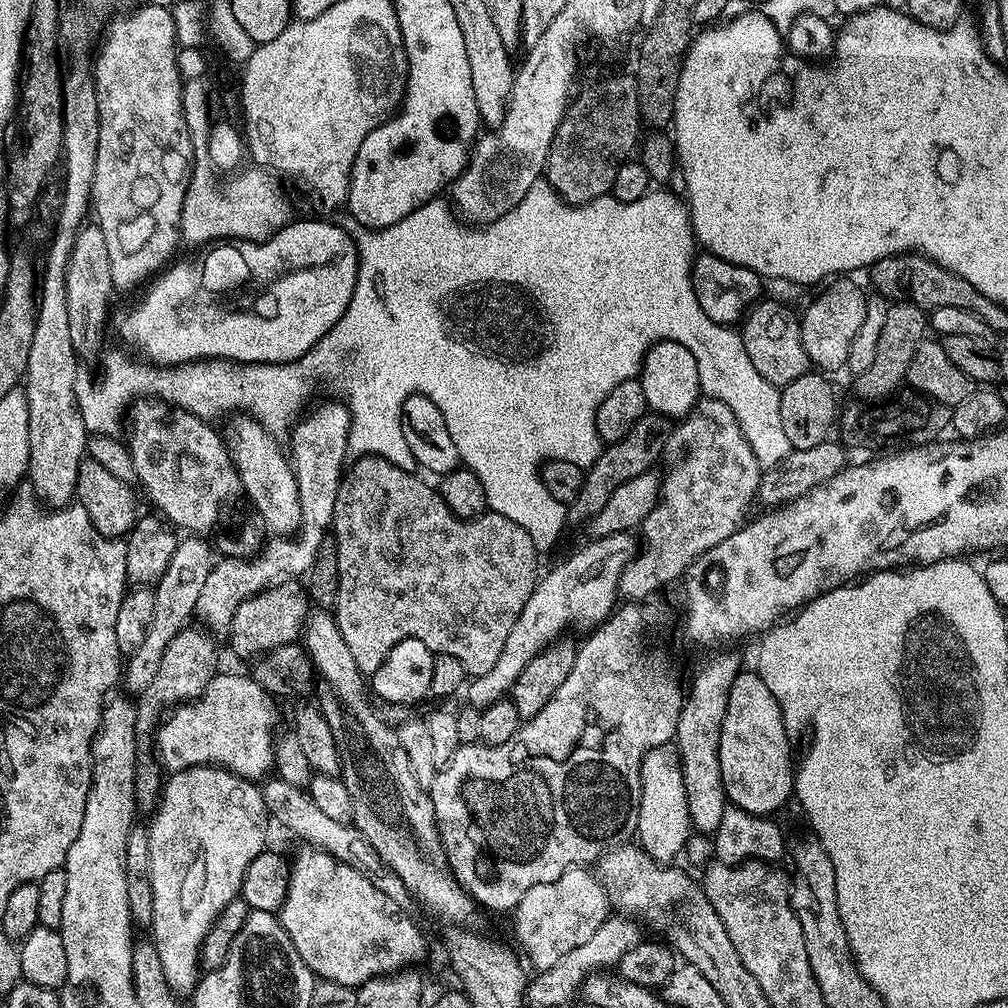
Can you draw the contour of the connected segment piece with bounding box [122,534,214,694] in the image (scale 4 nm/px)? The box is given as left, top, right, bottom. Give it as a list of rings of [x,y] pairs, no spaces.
[[[200,534],[185,535],[177,543],[174,558],[170,558],[170,566],[166,566],[166,574],[162,574],[162,578],[154,585],[154,618],[150,618],[142,646],[138,646],[138,650],[127,657],[122,668],[122,680],[128,683],[129,693],[139,694],[146,686],[150,686],[154,674],[158,674],[158,666],[162,666],[162,654],[166,646],[170,646],[170,638],[174,638],[186,626],[188,615],[191,617],[195,611],[198,594],[202,592],[206,574],[210,574],[214,563],[212,548],[204,540],[207,539]]]

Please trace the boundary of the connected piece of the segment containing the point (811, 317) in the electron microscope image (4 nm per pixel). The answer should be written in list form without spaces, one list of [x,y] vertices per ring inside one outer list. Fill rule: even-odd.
[[[836,278],[827,285],[825,292],[820,292],[808,304],[804,316],[799,317],[800,337],[809,361],[817,369],[833,374],[839,368],[843,369],[848,362],[850,345],[866,319],[866,306],[869,293],[863,292],[852,278]],[[817,364],[817,365],[816,365]],[[825,368],[825,369],[824,369]]]

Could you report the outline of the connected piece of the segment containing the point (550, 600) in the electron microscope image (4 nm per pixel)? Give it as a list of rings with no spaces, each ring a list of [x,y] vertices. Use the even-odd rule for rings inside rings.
[[[615,532],[612,536],[602,536],[589,539],[573,556],[568,556],[553,572],[539,577],[534,591],[524,606],[522,612],[510,626],[510,634],[506,634],[506,646],[502,654],[498,654],[498,662],[486,670],[481,676],[473,675],[467,685],[467,703],[474,708],[483,710],[511,693],[518,674],[522,674],[522,666],[534,654],[541,651],[553,640],[563,637],[567,628],[584,628],[591,630],[598,624],[603,624],[612,615],[618,604],[620,591],[620,576],[634,552],[629,533]]]

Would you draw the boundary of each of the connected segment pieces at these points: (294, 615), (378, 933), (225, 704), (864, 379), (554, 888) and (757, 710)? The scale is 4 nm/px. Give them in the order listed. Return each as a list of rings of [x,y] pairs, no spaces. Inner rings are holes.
[[[295,579],[270,584],[246,598],[236,610],[232,625],[228,627],[226,639],[240,656],[255,658],[283,644],[291,644],[301,635],[304,618],[309,611],[310,601],[305,589]]]
[[[301,847],[296,857],[291,857],[288,889],[278,909],[280,925],[290,934],[294,950],[306,962],[313,977],[333,980],[350,989],[357,989],[367,980],[397,971],[398,966],[412,966],[424,956],[424,936],[420,928],[408,917],[409,913],[386,898],[366,874],[346,866],[319,848]]]
[[[223,672],[213,676],[206,690],[202,690],[202,694],[195,700],[177,704],[161,719],[154,733],[154,756],[165,773],[181,772],[207,764],[225,768],[247,780],[260,782],[273,771],[274,733],[277,731],[277,701],[273,693],[267,692],[261,684],[254,682],[251,675],[239,676],[236,672]]]
[[[889,303],[886,319],[882,322],[882,334],[878,334],[878,350],[874,350],[874,363],[855,377],[857,394],[872,400],[868,402],[876,402],[881,398],[891,397],[901,387],[899,384],[905,383],[910,370],[910,361],[914,358],[914,350],[918,350],[920,341],[925,339],[929,324],[930,320],[925,309],[919,308],[916,304]]]
[[[584,866],[572,868],[568,872],[563,872],[556,880],[534,884],[526,889],[516,901],[514,911],[511,913],[512,924],[516,927],[521,942],[524,943],[524,952],[529,960],[527,963],[529,965],[532,963],[533,969],[543,970],[554,966],[566,954],[570,954],[570,950],[582,946],[582,942],[589,940],[594,930],[598,930],[598,926],[602,926],[602,922],[608,919],[610,915],[608,896],[599,879],[593,873],[591,876],[588,870]]]
[[[741,670],[730,686],[726,702],[726,718],[722,718],[722,738],[718,742],[718,762],[722,766],[722,786],[729,805],[742,808],[750,814],[771,817],[783,806],[794,792],[794,760],[788,745],[790,733],[784,725],[784,715],[778,698],[770,694],[766,682],[755,670]]]

